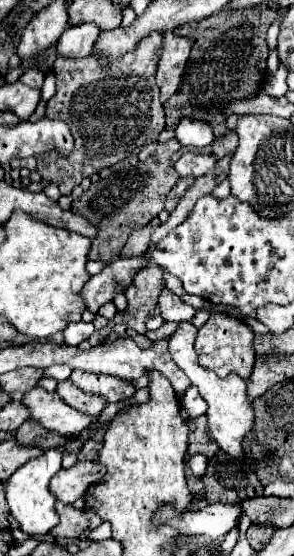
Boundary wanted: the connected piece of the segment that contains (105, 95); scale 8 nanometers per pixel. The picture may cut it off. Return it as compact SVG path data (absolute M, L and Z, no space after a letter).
M152 32L146 38L142 38L142 42L138 42L132 52L112 60L112 64L108 62L108 66L104 66L102 58L92 58L92 56L80 58L80 60L64 58L64 56L56 58L52 70L56 74L58 92L48 102L46 116L66 120L66 124L70 126L70 132L74 136L74 150L66 158L62 158L56 150L36 156L38 172L44 180L56 182L62 194L70 194L72 188L78 186L82 178L86 178L102 168L114 166L116 162L124 160L130 154L130 150L132 150L132 154L138 154L146 142L150 144L158 138L160 130L164 128L164 110L158 100L160 92L158 92L158 84L156 84L156 64L160 60L160 52L162 52L162 32Z

